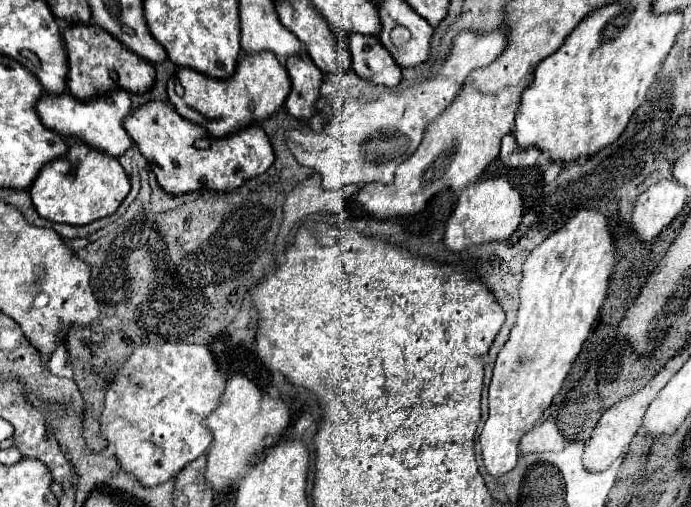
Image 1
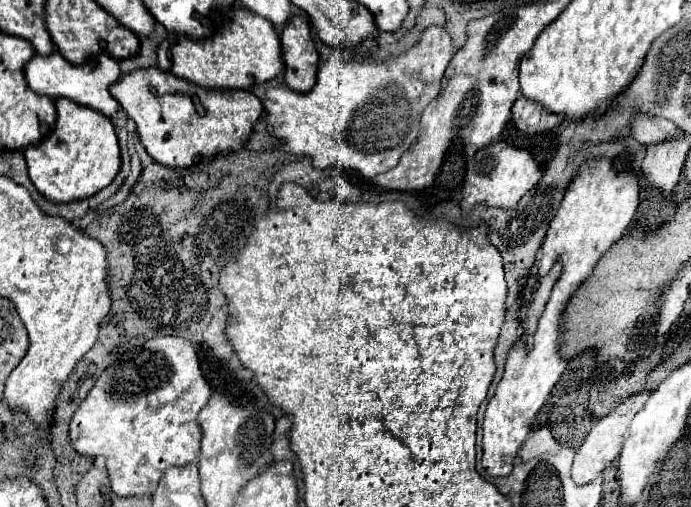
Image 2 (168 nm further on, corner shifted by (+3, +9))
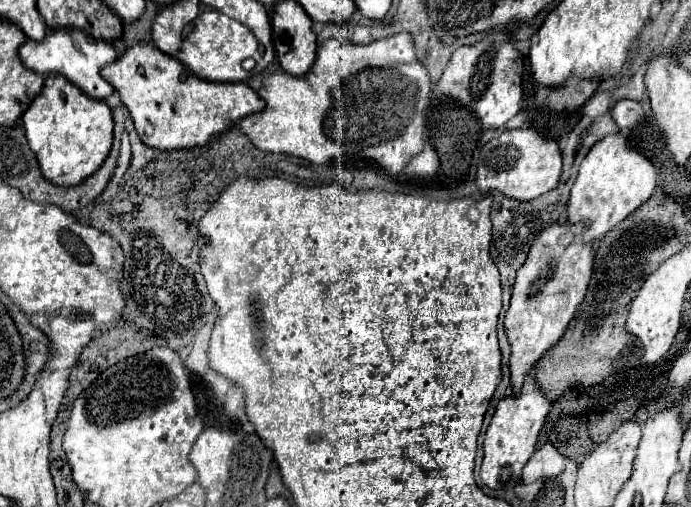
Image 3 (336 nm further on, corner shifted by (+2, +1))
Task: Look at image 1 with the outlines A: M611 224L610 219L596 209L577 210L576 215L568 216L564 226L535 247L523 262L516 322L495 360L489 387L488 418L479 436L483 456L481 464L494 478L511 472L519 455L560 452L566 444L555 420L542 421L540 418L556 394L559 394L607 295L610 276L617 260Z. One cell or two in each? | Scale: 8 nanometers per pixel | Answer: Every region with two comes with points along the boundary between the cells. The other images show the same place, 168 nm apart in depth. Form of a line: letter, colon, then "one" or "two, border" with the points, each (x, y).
A: two, border (539, 419), (519, 440), (519, 454)

